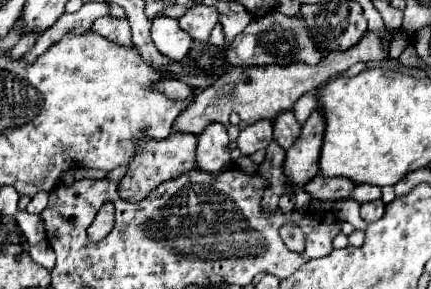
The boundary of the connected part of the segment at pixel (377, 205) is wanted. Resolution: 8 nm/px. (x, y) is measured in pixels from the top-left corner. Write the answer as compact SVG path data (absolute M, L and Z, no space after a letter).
M373 201L373 203L365 203L361 207L361 217L365 223L373 223L377 221L379 217L383 217L385 213L385 203L383 201Z

